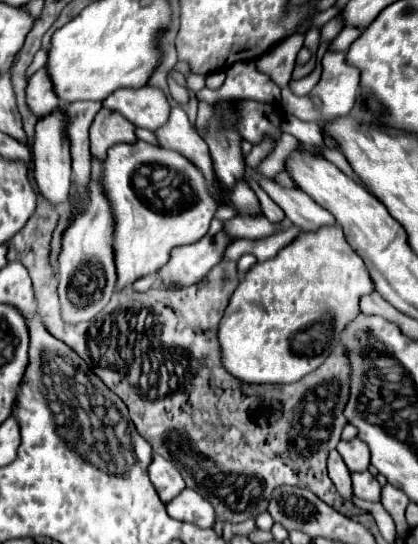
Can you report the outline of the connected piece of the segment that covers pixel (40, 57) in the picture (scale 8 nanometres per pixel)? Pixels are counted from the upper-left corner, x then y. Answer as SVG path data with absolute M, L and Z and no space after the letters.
M39 49L39 51L35 53L35 57L33 57L33 63L27 67L27 79L31 79L31 75L33 75L35 71L39 71L39 69L45 65L45 61L47 61L47 49Z

